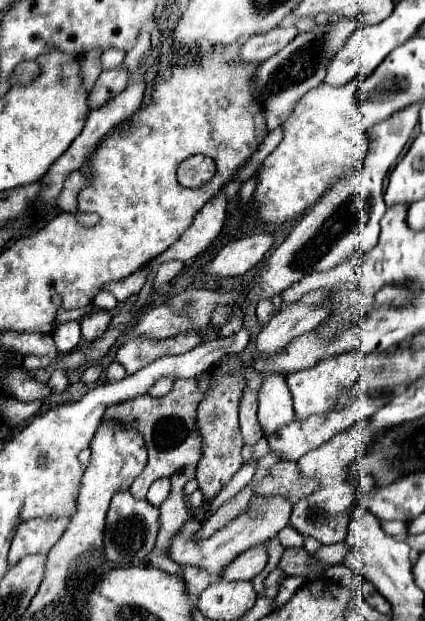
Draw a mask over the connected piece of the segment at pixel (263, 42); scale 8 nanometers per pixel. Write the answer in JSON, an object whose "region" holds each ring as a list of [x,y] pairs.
{"region":[[[279,26],[279,28],[273,28],[267,34],[251,36],[241,46],[239,56],[237,56],[237,62],[243,62],[243,64],[261,64],[263,60],[271,58],[281,48],[285,48],[285,44],[291,42],[297,34],[299,32],[297,32],[295,26]]]}

